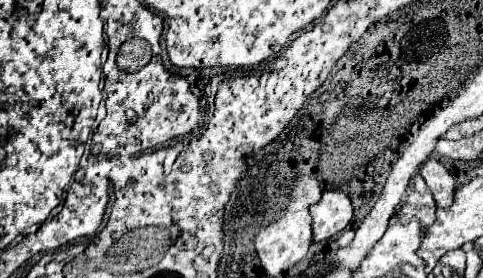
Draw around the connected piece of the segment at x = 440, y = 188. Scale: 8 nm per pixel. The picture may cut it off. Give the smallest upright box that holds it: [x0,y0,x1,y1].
[421,160,455,210]

